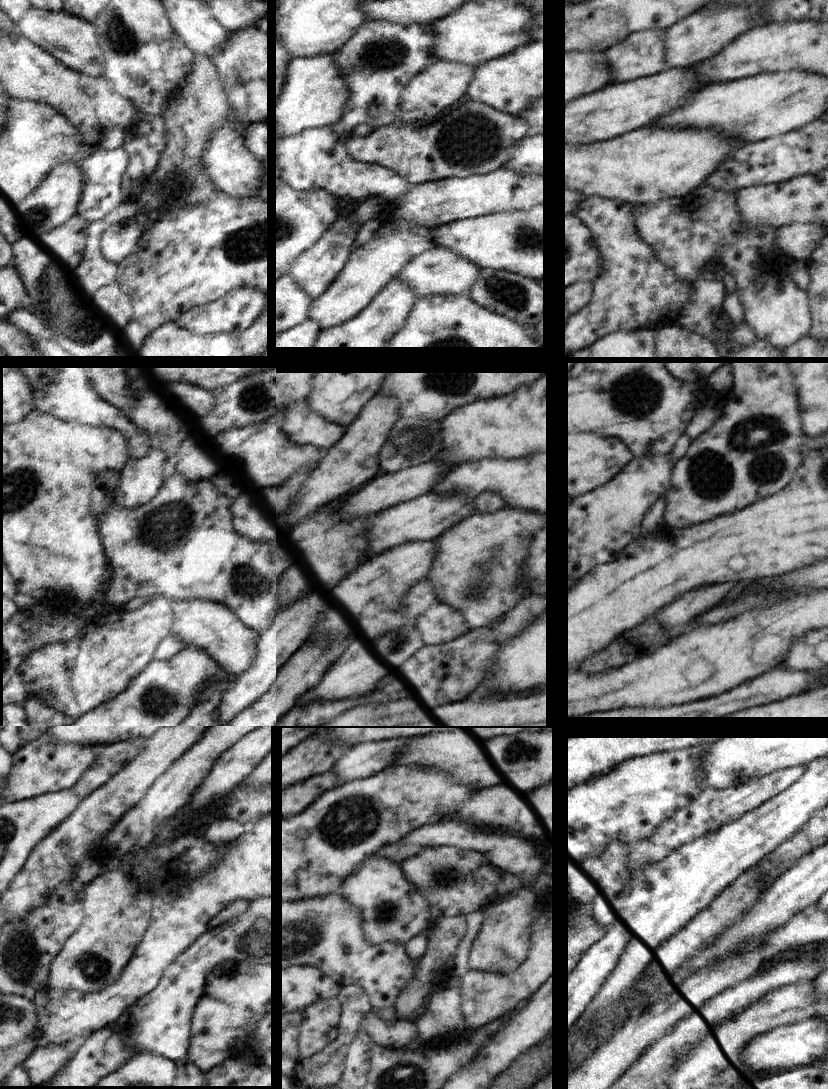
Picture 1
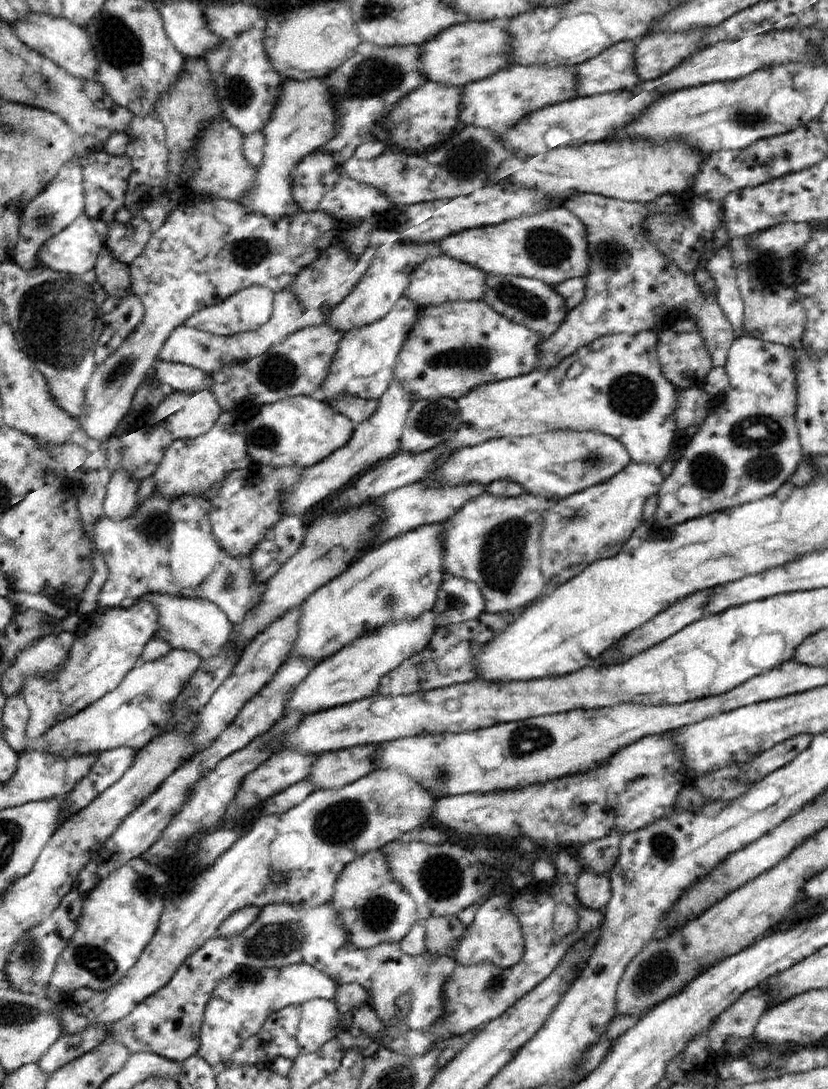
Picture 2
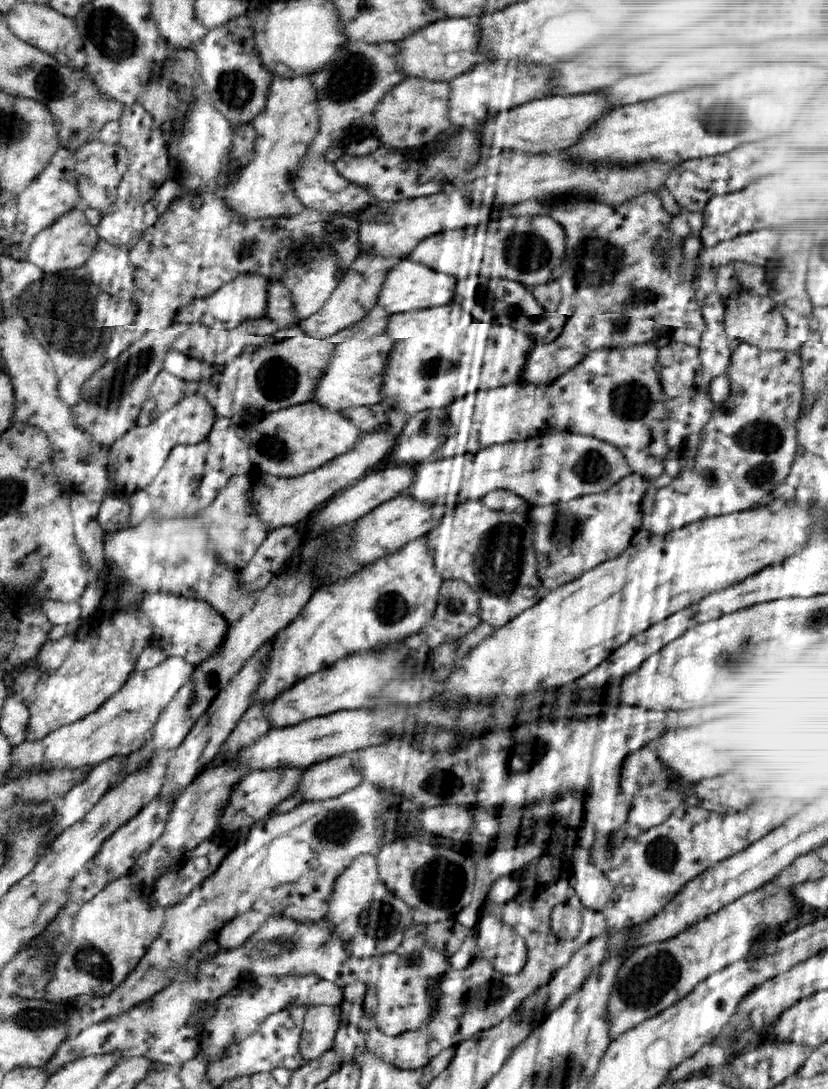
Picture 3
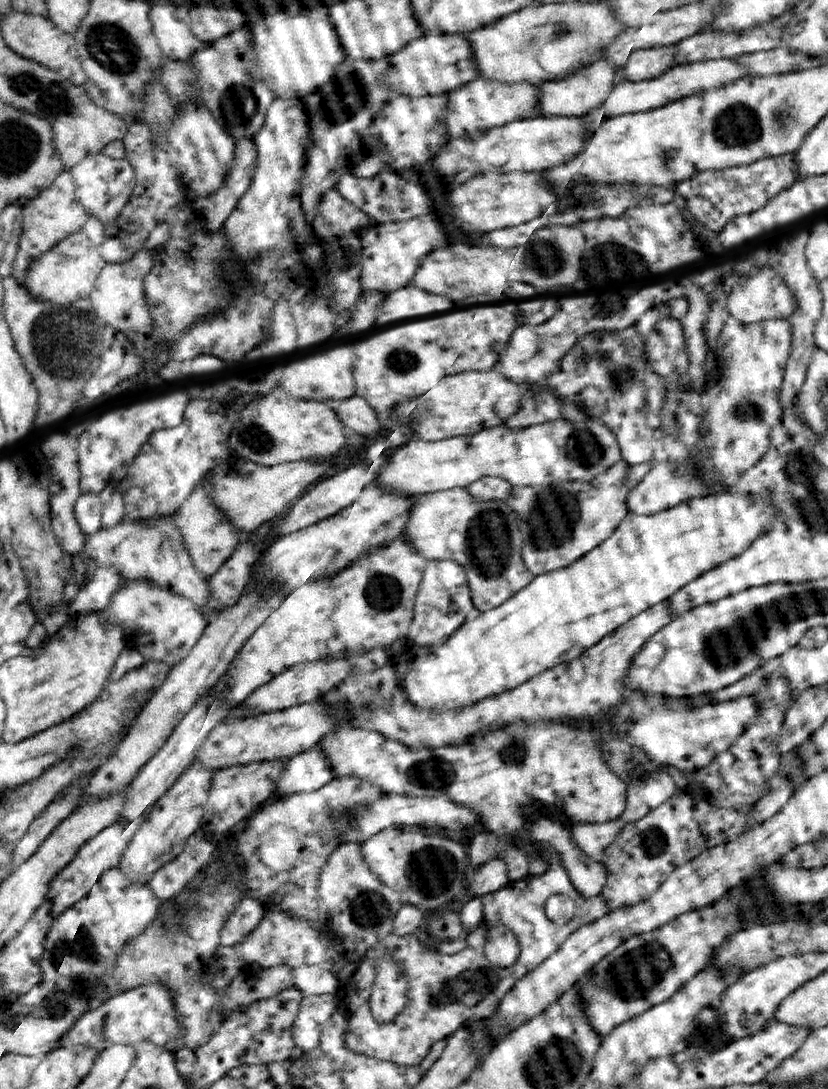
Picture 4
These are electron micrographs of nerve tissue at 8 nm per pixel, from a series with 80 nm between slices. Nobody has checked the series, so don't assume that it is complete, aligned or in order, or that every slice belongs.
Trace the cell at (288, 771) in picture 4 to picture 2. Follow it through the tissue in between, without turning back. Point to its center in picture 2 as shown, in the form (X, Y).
(336, 770)

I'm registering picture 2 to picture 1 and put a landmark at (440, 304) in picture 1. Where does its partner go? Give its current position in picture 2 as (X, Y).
(463, 311)

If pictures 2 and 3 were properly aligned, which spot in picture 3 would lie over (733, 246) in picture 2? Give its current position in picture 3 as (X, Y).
(715, 251)

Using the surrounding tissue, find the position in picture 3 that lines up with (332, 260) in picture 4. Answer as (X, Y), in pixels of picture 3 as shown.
(323, 237)

